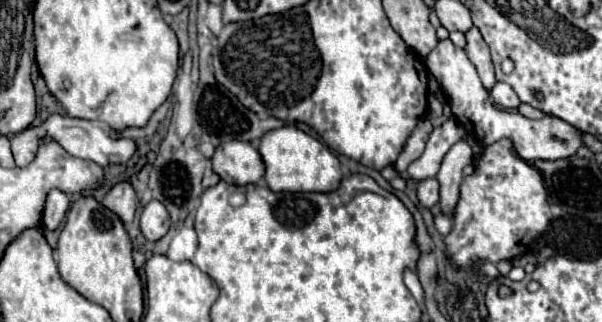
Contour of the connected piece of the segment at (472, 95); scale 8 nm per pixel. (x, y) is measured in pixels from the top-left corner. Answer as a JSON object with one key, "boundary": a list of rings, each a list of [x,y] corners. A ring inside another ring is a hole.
{"boundary":[[[449,39],[439,41],[439,45],[427,55],[427,67],[433,73],[433,77],[439,81],[443,91],[449,95],[451,101],[451,111],[461,121],[465,127],[471,123],[473,133],[483,147],[493,145],[503,137],[513,139],[517,155],[521,155],[523,161],[531,163],[535,159],[545,159],[545,161],[555,161],[555,159],[567,159],[577,153],[577,149],[583,145],[581,141],[581,131],[575,129],[573,125],[565,123],[559,117],[545,115],[543,119],[527,119],[519,115],[517,109],[505,110],[495,107],[489,91],[481,85],[481,79],[477,77],[475,65],[469,61],[467,53],[459,47],[455,47]]]}

